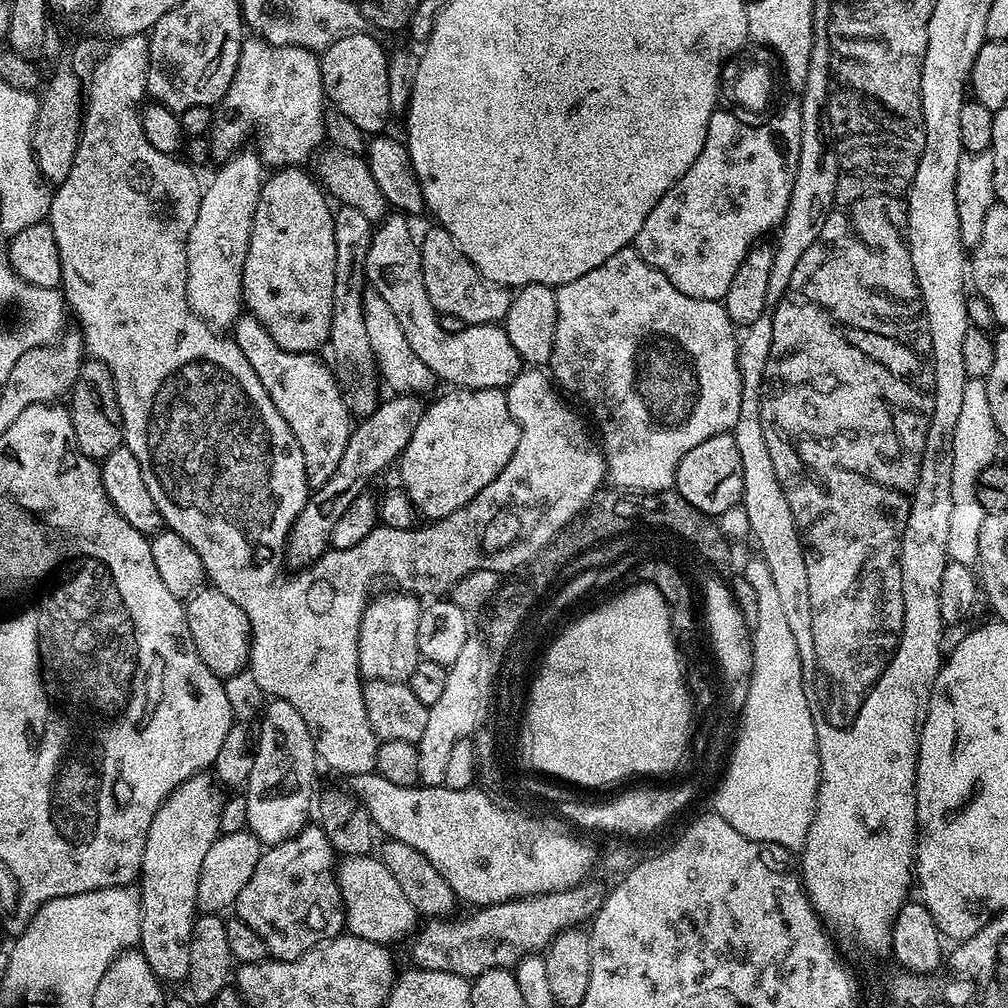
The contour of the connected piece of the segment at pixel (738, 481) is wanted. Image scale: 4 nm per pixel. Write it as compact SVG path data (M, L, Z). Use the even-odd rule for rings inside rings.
M731 431L719 432L706 438L706 442L698 442L694 450L688 451L676 467L674 491L708 518L719 518L724 512L741 507L744 499L744 467L742 450L738 450L735 435Z

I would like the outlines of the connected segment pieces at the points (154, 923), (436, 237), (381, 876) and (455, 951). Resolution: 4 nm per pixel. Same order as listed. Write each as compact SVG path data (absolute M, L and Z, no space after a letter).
M208 774L182 782L160 805L148 827L144 853L140 855L140 942L138 951L150 962L150 970L165 985L187 981L190 970L190 938L198 915L198 878L202 858L220 836L221 789Z
M431 226L424 232L424 237L419 237L420 257L422 258L422 278L426 282L426 294L430 294L430 302L437 313L454 314L466 326L469 324L496 324L503 321L506 310L510 310L510 302L513 293L503 284L491 284L480 271L462 254L462 250L450 238L446 229L439 226Z
M372 854L350 856L341 859L341 864L339 861L340 896L344 900L347 931L358 938L388 946L393 943L391 940L411 937L417 931L418 913L414 906L410 906L410 898L402 894L402 886L398 886L383 859L376 857L375 860L374 857Z
M551 892L547 895L521 897L519 900L485 905L471 911L474 913L466 918L458 918L459 916L451 918L433 917L425 921L415 933L412 940L414 942L412 958L419 969L450 972L467 980L474 980L490 968L513 969L522 957L545 951L557 933L563 932L566 927L585 923L595 915L595 902L593 904L592 901L588 900L582 906L572 908L570 906L564 907L564 899L566 899L565 893Z

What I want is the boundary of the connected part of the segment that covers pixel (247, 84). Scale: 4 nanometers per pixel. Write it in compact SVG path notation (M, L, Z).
M259 38L245 39L234 78L212 114L212 152L217 161L227 160L245 147L244 136L260 128L264 137L258 151L269 169L307 165L307 160L311 161L325 143L325 111L326 97L317 53L298 46L274 46Z

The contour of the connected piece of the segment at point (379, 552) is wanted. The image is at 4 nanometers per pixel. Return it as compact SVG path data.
M536 366L525 367L514 378L514 382L508 385L506 389L508 405L510 406L510 414L517 420L520 426L520 437L518 438L518 446L514 450L514 454L510 458L510 462L506 462L506 466L497 474L495 478L489 482L476 497L466 506L462 506L458 510L454 510L454 514L450 514L445 520L437 520L429 523L428 528L420 528L421 526L410 528L386 528L377 527L374 532L374 541L376 540L376 568L380 572L385 572L394 583L397 589L403 590L408 594L421 594L420 592L436 592L432 594L444 594L451 589L453 584L462 579L466 574L470 574L474 570L494 570L501 574L512 574L517 570L523 569L529 560L536 557L547 544L570 523L578 513L583 512L584 507L592 501L592 495L600 491L606 480L606 465L604 462L603 451L598 447L597 441L588 433L586 425L580 421L580 416L576 412L568 409L569 401L558 391L557 385L550 379L547 371L541 370Z

